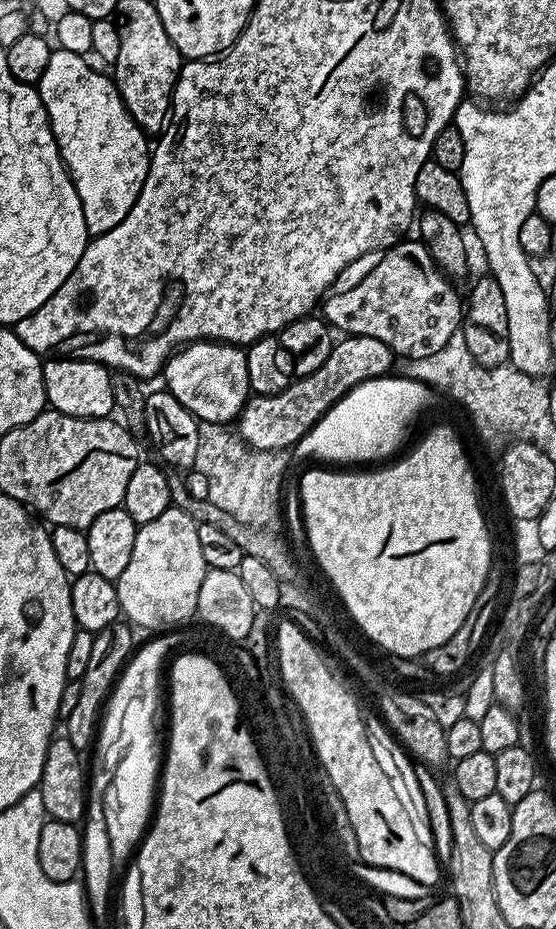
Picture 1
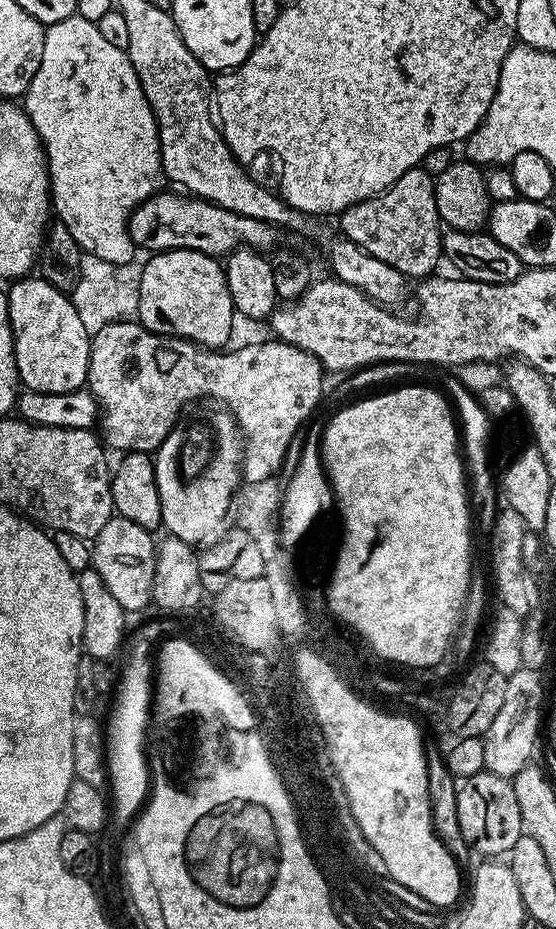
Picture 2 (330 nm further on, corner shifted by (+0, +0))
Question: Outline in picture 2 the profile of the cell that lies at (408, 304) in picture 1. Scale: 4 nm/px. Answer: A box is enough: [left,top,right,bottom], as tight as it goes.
[128,191,282,258]

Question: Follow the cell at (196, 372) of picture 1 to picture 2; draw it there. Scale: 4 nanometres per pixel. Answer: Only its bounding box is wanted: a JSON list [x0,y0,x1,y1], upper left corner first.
[137,248,234,350]

